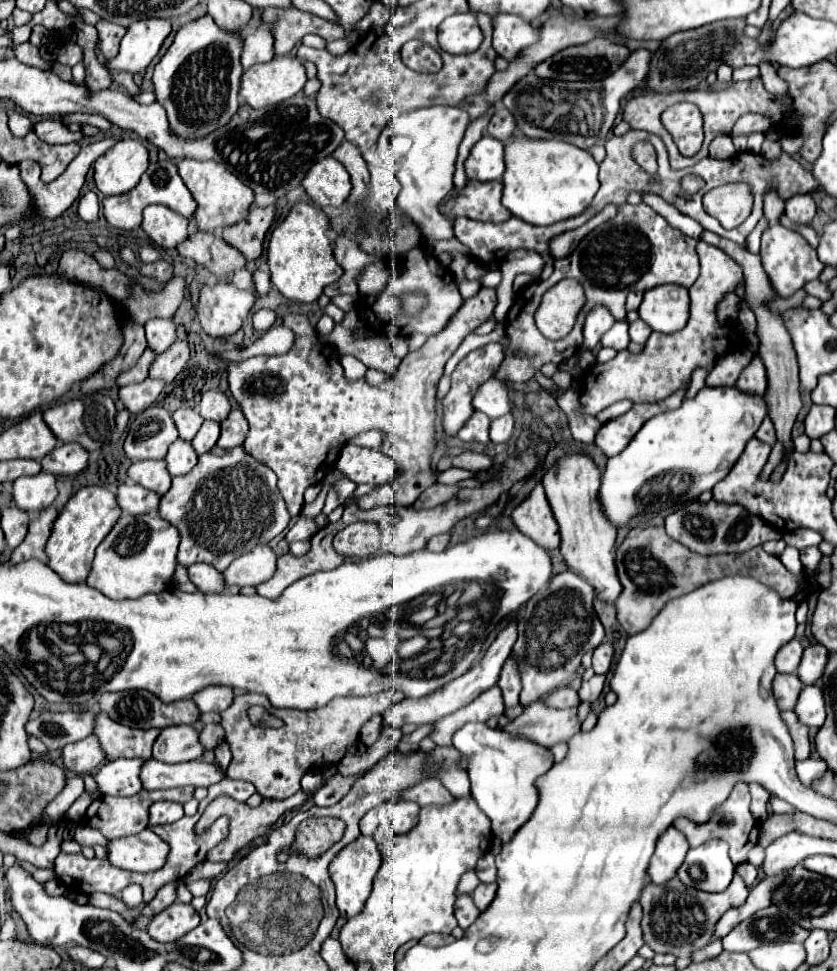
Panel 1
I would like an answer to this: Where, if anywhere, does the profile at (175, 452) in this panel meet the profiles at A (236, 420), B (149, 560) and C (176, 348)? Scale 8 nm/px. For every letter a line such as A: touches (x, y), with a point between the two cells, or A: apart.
A: apart
B: apart
C: apart

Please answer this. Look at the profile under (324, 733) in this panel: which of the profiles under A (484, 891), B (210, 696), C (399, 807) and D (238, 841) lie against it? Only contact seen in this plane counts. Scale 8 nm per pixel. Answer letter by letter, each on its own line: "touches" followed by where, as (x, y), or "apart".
A: apart
B: touches (231, 704)
C: apart
D: touches (282, 799)

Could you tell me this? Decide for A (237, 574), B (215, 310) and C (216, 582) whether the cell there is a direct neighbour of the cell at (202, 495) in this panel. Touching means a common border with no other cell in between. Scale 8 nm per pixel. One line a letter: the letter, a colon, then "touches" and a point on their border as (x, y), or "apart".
A: touches (243, 554)
B: apart
C: touches (207, 564)

